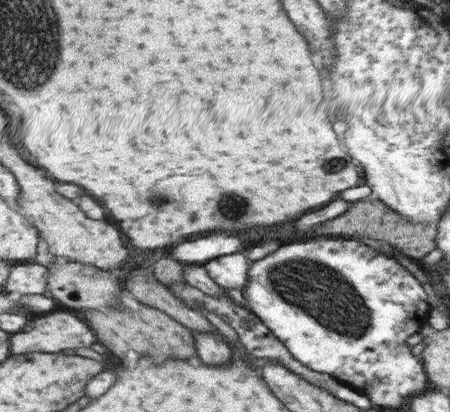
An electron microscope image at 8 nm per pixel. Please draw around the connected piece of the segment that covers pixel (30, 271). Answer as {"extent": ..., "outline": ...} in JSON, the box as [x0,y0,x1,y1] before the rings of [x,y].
{"extent":[7,262,50,297],"outline":[[[33,262],[12,264],[7,293],[13,297],[42,295],[48,291],[50,270]]]}

